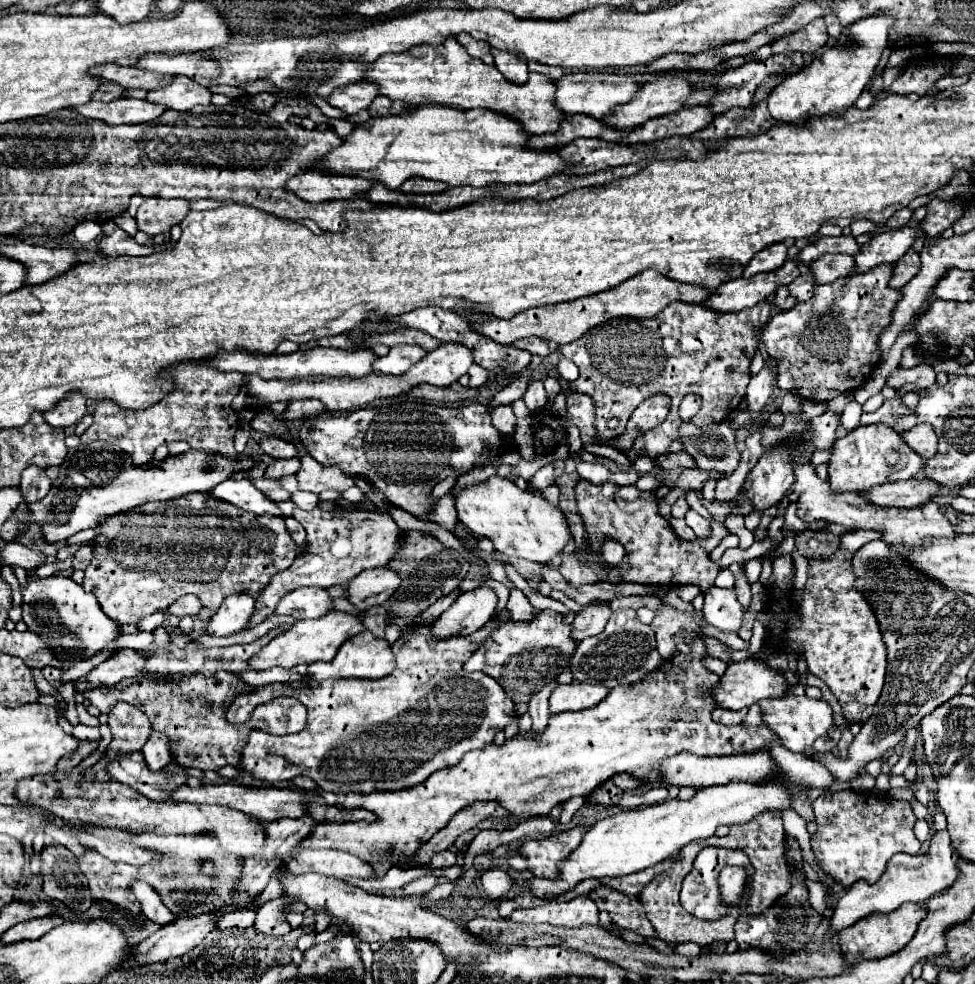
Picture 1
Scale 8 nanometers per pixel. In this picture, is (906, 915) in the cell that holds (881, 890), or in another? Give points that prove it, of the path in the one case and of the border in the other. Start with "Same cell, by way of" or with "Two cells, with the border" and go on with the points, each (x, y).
Two cells, with the border (838, 934), (842, 929), (848, 928), (856, 923), (856, 921), (872, 913), (891, 913), (909, 902), (924, 904)

